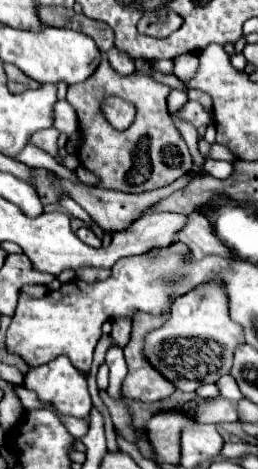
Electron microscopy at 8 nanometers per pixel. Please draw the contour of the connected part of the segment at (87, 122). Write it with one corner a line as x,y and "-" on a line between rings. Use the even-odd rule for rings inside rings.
104,56
104,62
100,62
96,74
92,74
88,82
68,88
66,100
78,114
78,130
82,134
82,144
76,156
80,164
98,178
96,188
140,194
164,188
192,168
188,146
166,110
166,96
170,94
170,88
154,80
150,76
150,68
152,66
148,62
136,62
136,70
128,76
122,76
108,64
-
110,96
118,96
134,104
136,118
130,128
116,130
106,120
100,102
-
144,162
148,162
150,166
146,182
144,182

